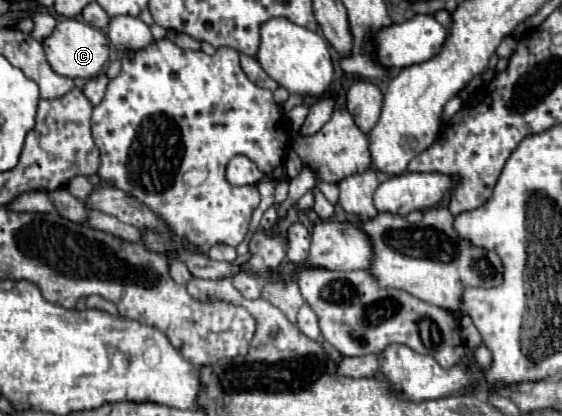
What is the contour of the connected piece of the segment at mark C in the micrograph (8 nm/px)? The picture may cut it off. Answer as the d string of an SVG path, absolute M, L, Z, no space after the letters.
M80 19L58 21L54 33L48 39L44 39L44 51L46 51L50 67L58 75L64 75L70 79L90 79L90 77L100 75L110 57L106 35Z

